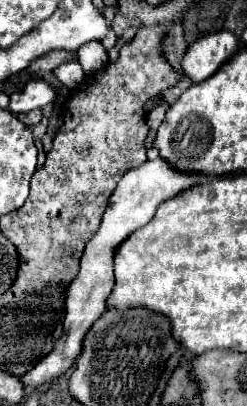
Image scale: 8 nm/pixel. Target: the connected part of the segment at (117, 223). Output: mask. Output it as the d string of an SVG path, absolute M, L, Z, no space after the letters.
M157 157L155 161L147 161L141 167L127 171L121 177L113 195L109 197L109 205L103 215L99 231L85 245L81 269L77 273L77 277L71 281L71 285L67 287L67 315L65 315L65 323L63 323L63 333L55 341L49 357L43 357L29 373L19 377L19 381L23 385L39 387L43 383L55 383L61 375L65 375L75 365L77 357L81 355L81 341L85 339L87 331L95 325L95 321L103 315L105 299L109 297L109 293L113 289L113 253L115 253L117 245L121 241L125 241L125 237L129 237L129 233L147 225L161 201L177 195L179 191L193 187L195 183L201 183L201 179L203 179L203 175L199 175L199 173L185 173L185 171L173 169L163 157Z

